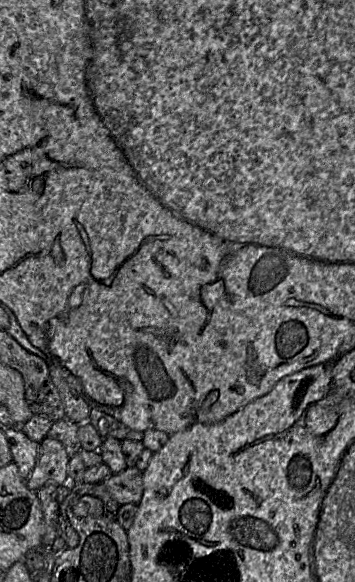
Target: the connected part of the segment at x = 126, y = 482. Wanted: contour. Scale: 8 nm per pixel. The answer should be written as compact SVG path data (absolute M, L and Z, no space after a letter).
M127 467L117 474L111 474L102 483L112 497L120 504L138 504L143 495L143 472L136 467Z

